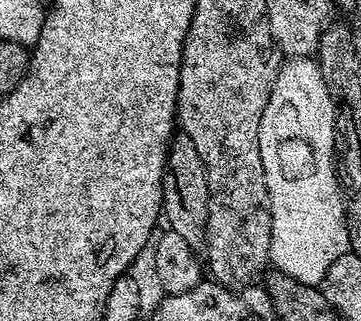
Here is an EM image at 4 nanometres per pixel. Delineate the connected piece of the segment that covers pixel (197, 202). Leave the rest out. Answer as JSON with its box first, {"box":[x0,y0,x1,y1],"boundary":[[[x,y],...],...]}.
{"box":[163,131,210,250],"boundary":[[[180,131],[168,143],[168,158],[164,164],[164,208],[163,220],[168,220],[167,228],[171,232],[182,235],[190,247],[199,250],[205,244],[210,219],[210,203],[208,202],[208,184],[206,183],[206,167],[202,167],[202,159],[190,140],[190,135]]]}

